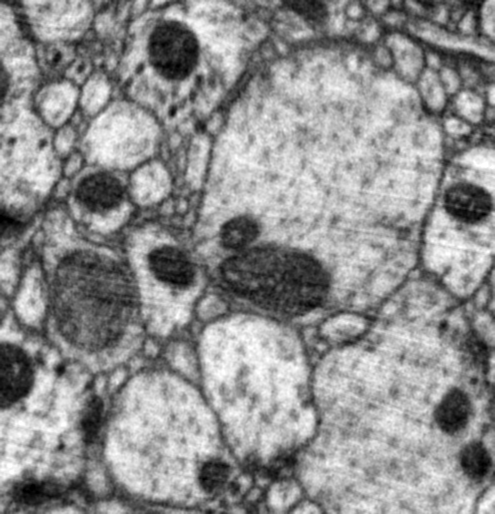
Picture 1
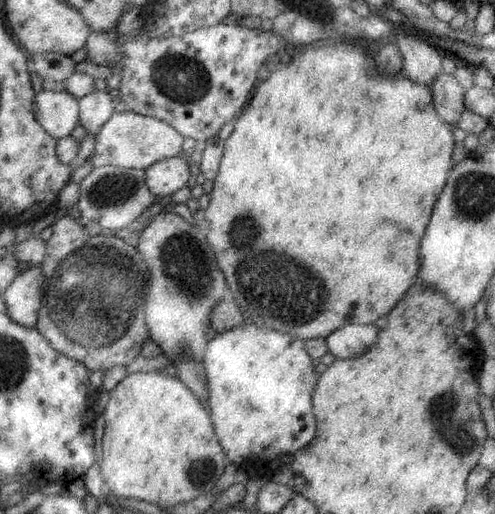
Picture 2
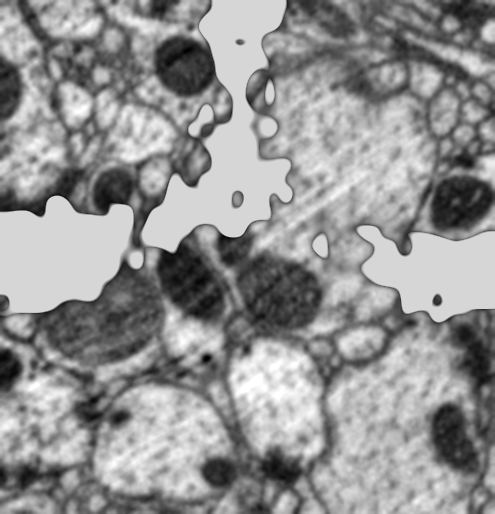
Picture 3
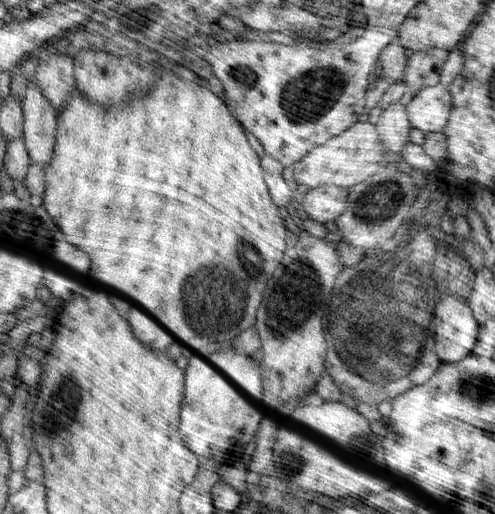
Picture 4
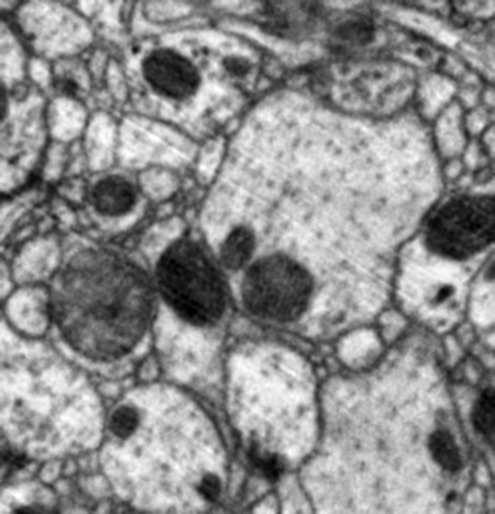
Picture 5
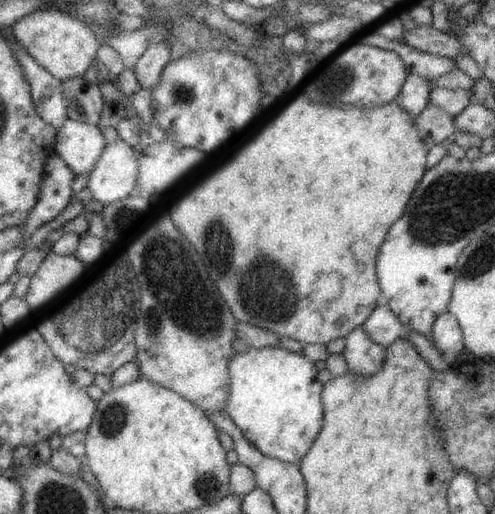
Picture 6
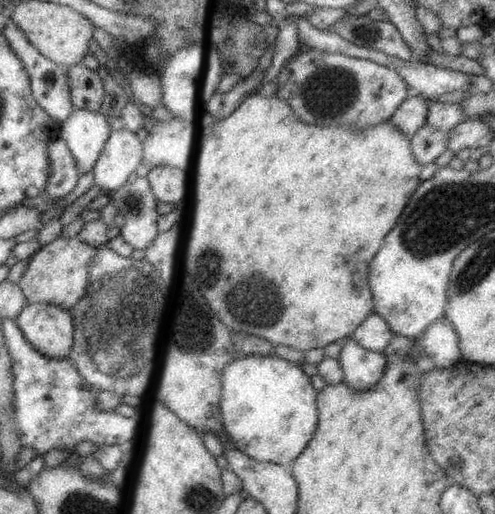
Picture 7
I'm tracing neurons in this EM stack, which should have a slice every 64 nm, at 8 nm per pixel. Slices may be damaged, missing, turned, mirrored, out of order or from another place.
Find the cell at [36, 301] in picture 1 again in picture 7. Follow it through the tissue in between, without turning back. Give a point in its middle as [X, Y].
[47, 327]

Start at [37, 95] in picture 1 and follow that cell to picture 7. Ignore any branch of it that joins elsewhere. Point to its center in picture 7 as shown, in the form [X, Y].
[85, 135]

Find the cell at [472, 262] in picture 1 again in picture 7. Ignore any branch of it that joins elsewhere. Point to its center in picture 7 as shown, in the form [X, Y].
[449, 210]

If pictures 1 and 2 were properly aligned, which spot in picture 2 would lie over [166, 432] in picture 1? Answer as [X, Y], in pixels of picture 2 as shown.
[158, 425]

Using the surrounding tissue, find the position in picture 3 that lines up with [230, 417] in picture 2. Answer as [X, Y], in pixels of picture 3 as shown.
[247, 418]

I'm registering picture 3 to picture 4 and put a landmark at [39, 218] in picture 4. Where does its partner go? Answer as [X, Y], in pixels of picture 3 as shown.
[439, 188]

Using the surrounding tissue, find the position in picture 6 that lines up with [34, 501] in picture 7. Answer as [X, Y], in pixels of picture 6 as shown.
[7, 487]

